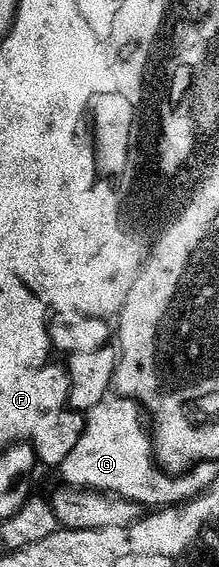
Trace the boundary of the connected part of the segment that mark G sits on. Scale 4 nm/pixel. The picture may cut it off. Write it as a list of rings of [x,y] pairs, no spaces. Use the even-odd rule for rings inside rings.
[[[113,395],[101,401],[93,409],[88,410],[82,437],[73,452],[67,456],[67,459],[59,468],[59,474],[69,485],[67,487],[77,491],[107,494],[125,501],[131,501],[142,507],[151,505],[153,509],[184,504],[189,497],[187,485],[183,482],[183,479],[174,479],[158,465],[152,436],[146,424],[144,427],[143,421],[145,423],[141,407],[128,397]]]

